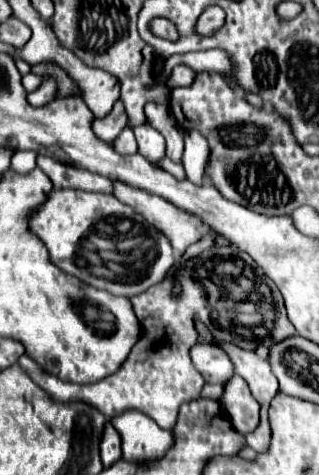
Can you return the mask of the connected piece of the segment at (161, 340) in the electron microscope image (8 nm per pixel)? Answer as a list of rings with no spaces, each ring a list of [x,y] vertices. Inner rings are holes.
[[[186,261],[186,265],[178,267],[172,277],[164,279],[156,287],[150,287],[150,291],[144,291],[142,295],[132,297],[132,305],[134,305],[136,317],[140,321],[142,335],[140,335],[138,343],[132,347],[132,353],[126,359],[126,363],[112,377],[98,381],[98,383],[90,383],[90,385],[76,385],[76,383],[60,381],[58,377],[50,375],[48,371],[42,371],[42,367],[38,367],[38,363],[34,363],[34,359],[30,359],[28,355],[22,355],[18,363],[34,379],[34,383],[38,383],[44,391],[48,391],[58,401],[74,401],[74,399],[86,401],[86,403],[94,405],[96,409],[100,409],[108,419],[112,419],[128,409],[138,409],[142,413],[150,415],[162,429],[170,431],[176,425],[180,405],[200,397],[200,391],[206,383],[190,359],[190,349],[198,343],[198,331],[194,327],[196,321],[206,323],[206,327],[210,327],[210,333],[214,335],[214,339],[218,339],[218,343],[234,343],[248,351],[256,351],[258,345],[266,337],[272,337],[272,343],[278,343],[286,337],[296,335],[292,323],[286,317],[286,307],[284,307],[280,293],[276,293],[276,299],[270,305],[270,309],[276,315],[276,319],[274,319],[276,331],[252,329],[252,333],[250,333],[250,329],[248,329],[248,333],[242,335],[232,329],[222,329],[220,325],[216,327],[214,319],[210,317],[204,285],[200,285],[198,281],[188,279],[188,277],[184,279],[184,275],[192,275],[192,273],[194,273],[194,263]],[[176,283],[180,285],[178,295],[174,295],[174,291],[172,291],[172,287]]]

